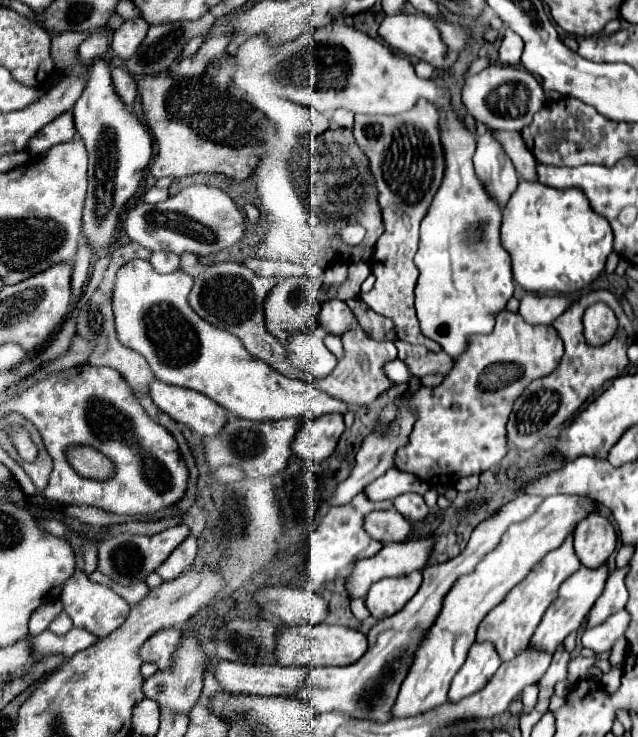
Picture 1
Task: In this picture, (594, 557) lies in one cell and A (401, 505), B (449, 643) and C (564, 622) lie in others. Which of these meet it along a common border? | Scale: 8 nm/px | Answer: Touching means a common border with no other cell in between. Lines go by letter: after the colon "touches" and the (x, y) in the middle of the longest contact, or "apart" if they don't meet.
A: apart
B: touches (582, 519)
C: touches (594, 568)

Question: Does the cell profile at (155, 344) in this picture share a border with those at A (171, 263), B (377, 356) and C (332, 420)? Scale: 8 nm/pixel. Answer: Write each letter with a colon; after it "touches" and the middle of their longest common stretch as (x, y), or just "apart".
A: touches (161, 272)
B: touches (331, 396)
C: touches (323, 414)

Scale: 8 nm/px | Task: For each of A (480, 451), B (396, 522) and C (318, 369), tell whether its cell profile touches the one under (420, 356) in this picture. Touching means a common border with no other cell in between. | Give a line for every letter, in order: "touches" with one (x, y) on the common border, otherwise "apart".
A: touches (451, 368)
B: apart
C: apart

